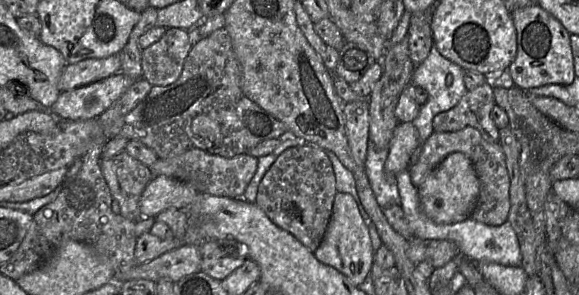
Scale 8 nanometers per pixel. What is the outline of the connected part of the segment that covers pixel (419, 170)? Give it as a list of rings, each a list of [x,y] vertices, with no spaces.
[[[470,126],[457,132],[435,132],[426,139],[418,161],[409,167],[412,184],[419,187],[425,178],[451,153],[461,152],[472,162],[479,179],[479,198],[471,218],[492,226],[502,225],[510,210],[510,179],[505,154],[499,142],[489,143],[480,132]]]

